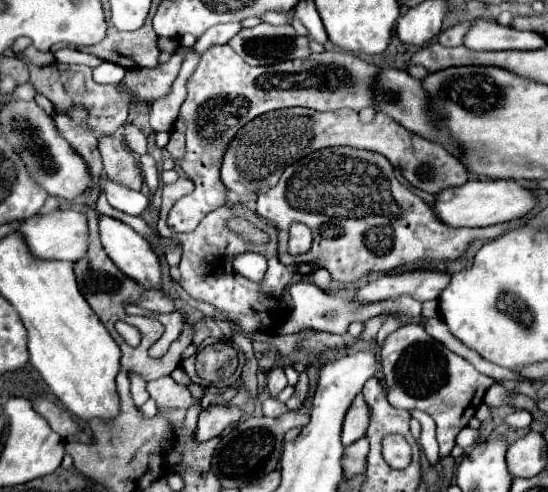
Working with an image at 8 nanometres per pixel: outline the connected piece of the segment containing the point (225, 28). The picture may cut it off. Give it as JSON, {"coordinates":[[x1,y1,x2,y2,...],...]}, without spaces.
{"coordinates":[[230,22,230,24,218,24,218,26,212,26,210,30,206,30,198,40,196,44,192,46,196,54,204,54,208,48,216,46,216,44,226,44,242,26,238,22]]}

